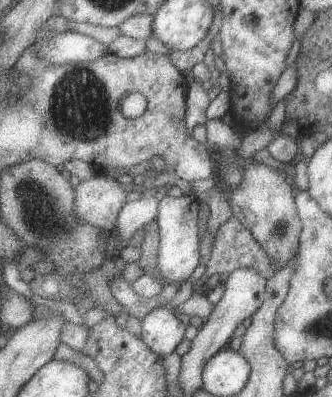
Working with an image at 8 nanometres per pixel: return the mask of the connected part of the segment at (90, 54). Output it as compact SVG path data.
M75 31L59 32L55 36L40 38L33 48L41 60L51 64L96 62L109 55L107 46L90 35Z

